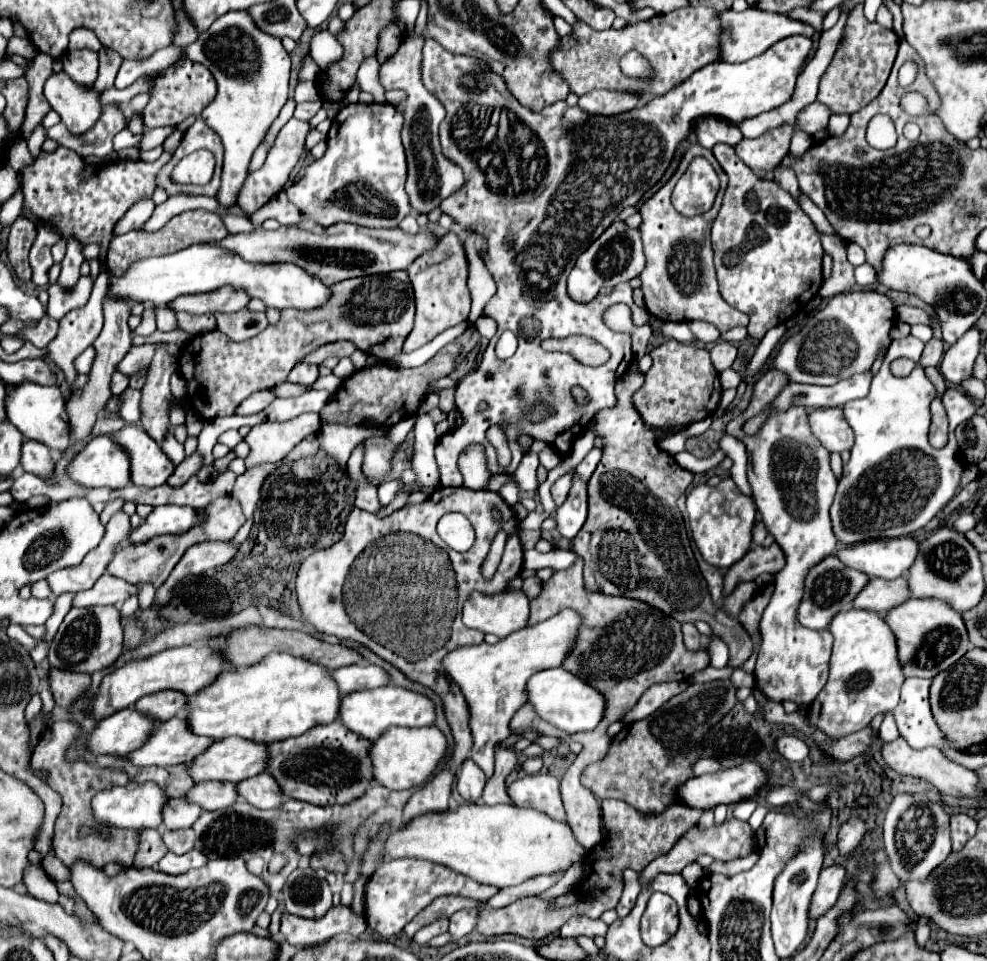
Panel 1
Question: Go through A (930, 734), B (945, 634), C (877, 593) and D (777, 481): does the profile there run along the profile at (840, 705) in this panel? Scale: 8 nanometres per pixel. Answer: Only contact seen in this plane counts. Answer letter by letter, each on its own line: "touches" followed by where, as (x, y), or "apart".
A: touches (899, 694)
B: touches (896, 645)
C: touches (869, 609)
D: touches (828, 667)

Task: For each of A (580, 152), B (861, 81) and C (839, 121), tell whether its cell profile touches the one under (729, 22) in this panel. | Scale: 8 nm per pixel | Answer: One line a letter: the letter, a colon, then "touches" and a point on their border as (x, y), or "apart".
A: touches (766, 49)
B: apart
C: apart

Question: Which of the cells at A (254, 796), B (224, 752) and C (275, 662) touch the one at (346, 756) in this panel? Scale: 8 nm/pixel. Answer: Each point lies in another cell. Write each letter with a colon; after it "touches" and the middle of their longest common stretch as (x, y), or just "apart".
A: touches (278, 783)
B: touches (270, 757)
C: touches (304, 732)

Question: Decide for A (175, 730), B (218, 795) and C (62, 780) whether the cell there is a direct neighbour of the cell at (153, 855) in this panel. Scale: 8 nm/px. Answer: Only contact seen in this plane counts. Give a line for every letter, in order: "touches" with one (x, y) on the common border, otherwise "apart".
A: apart
B: apart
C: touches (138, 848)

